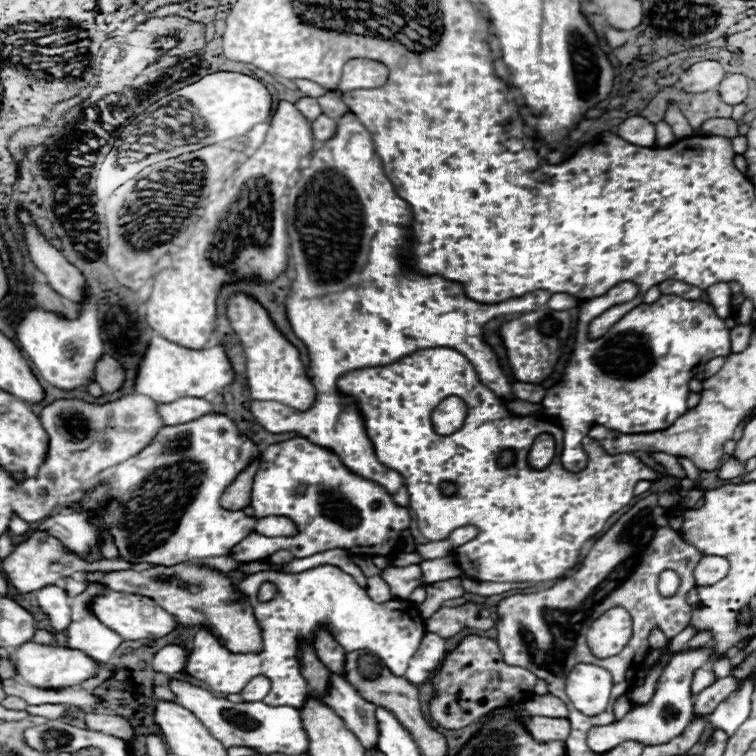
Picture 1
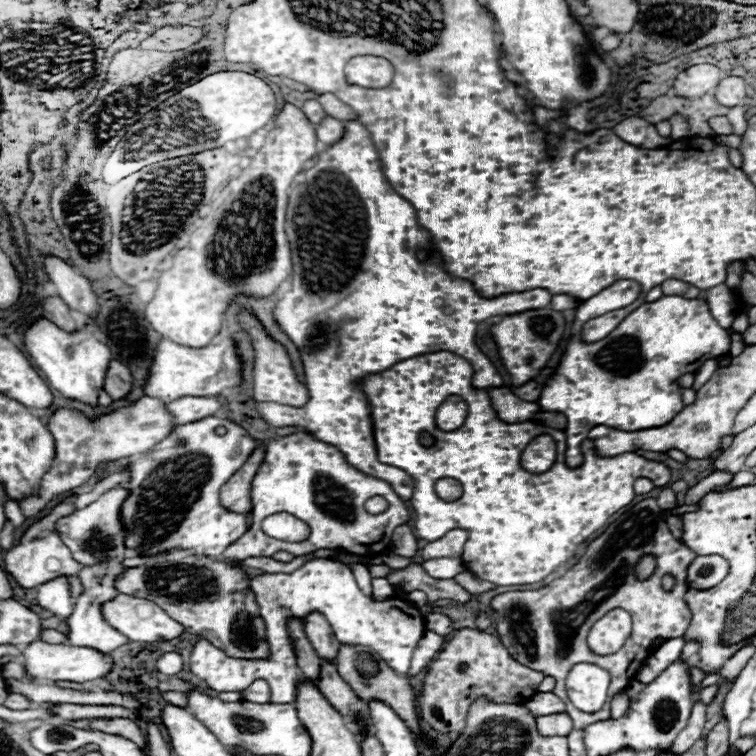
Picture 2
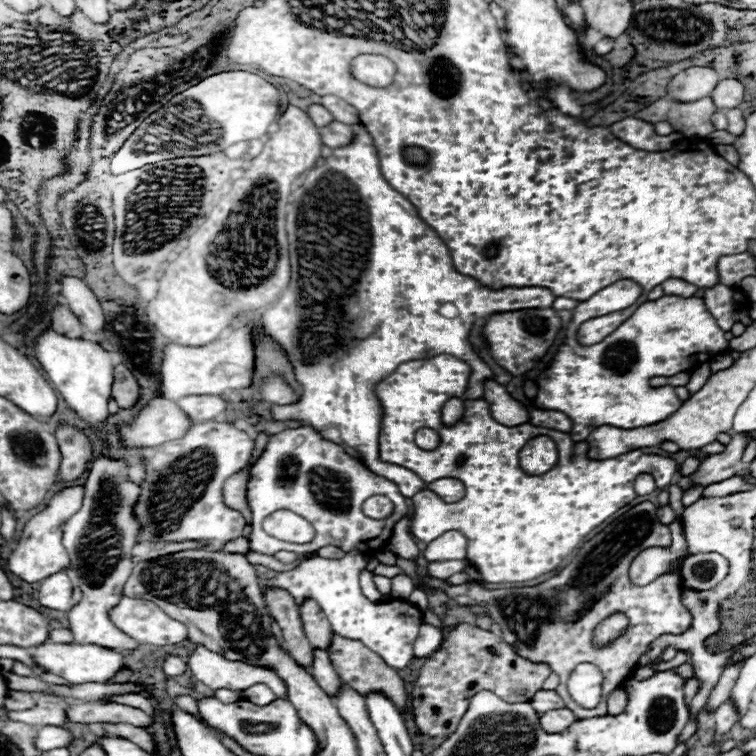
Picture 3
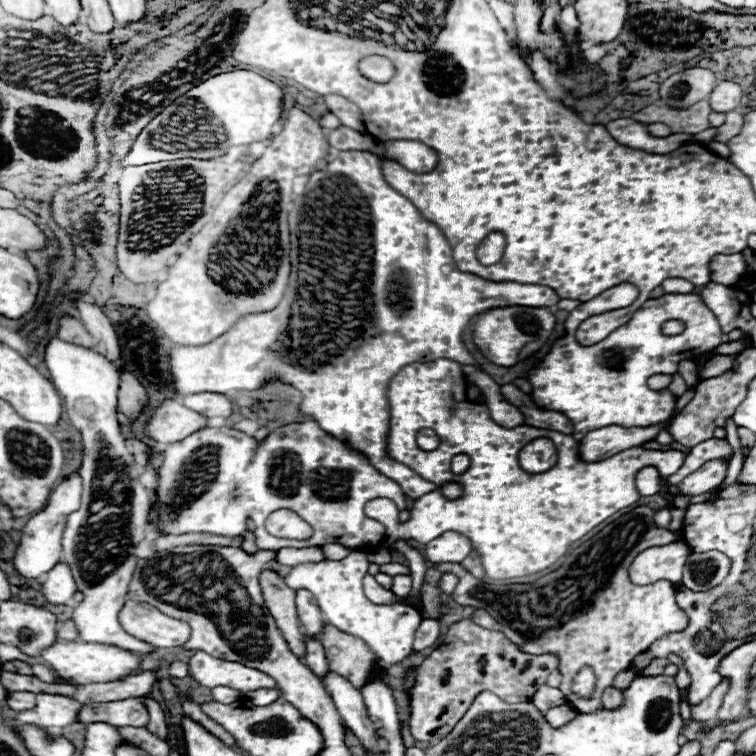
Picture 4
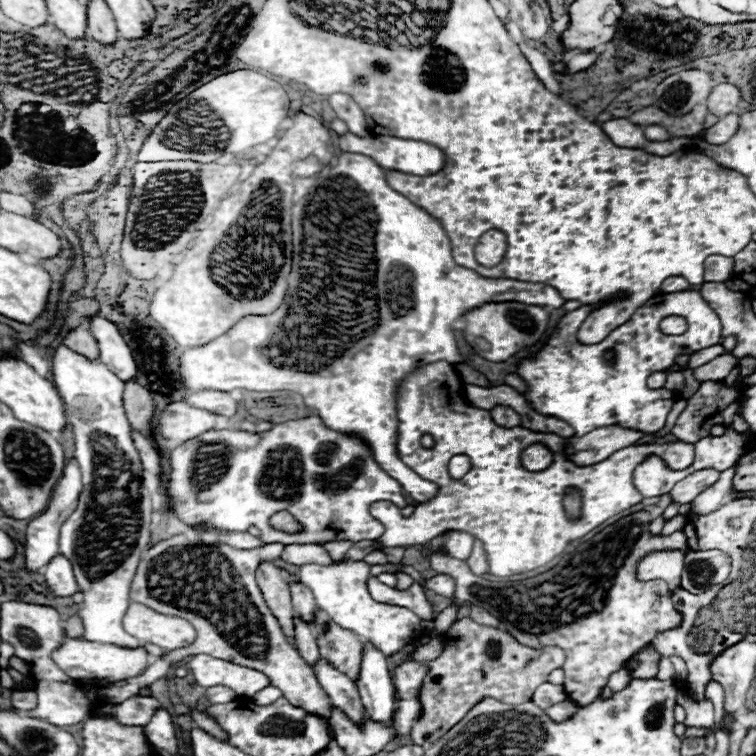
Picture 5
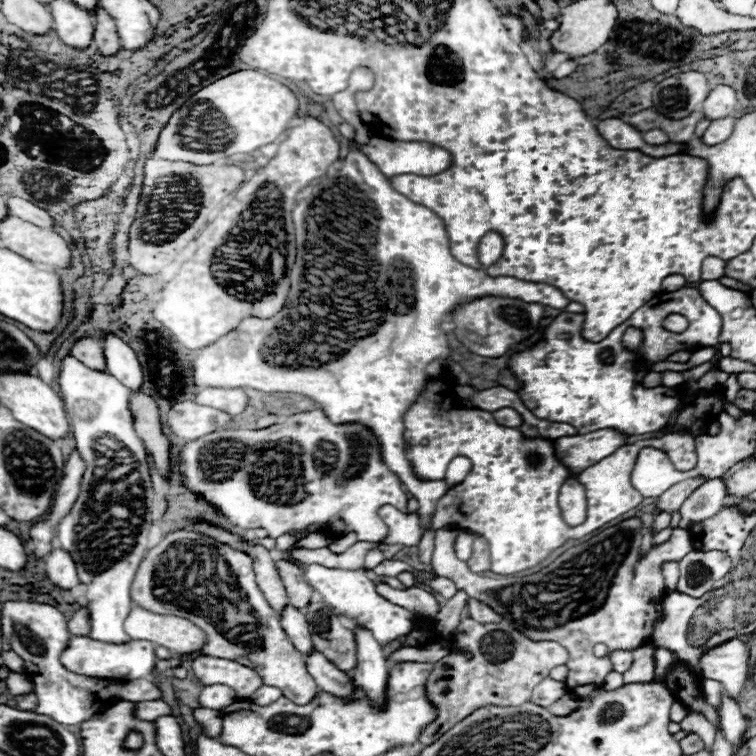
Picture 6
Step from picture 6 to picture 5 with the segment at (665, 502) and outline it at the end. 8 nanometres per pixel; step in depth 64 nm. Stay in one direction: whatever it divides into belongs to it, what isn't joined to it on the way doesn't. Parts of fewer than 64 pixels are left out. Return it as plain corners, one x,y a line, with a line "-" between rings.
700,470
696,474
690,474
688,478
684,478
682,482
678,482
670,492
670,500
676,504
688,504
690,500
694,500
702,490
706,490
708,486
712,486
718,480
720,474
716,474
716,470

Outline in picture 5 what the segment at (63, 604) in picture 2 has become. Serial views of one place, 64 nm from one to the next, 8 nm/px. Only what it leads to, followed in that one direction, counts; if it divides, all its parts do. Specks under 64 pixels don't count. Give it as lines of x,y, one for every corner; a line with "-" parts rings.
56,554
56,558
48,562
48,566
44,568
44,578
48,588
56,596
72,596
74,592
78,592
72,562
64,554

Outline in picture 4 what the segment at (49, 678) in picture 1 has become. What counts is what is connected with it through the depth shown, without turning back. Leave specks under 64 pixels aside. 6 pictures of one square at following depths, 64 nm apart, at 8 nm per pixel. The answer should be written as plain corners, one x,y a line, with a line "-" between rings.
56,642
44,650
42,658
56,668
56,672
70,684
94,684
94,682
114,682
136,674
140,666
140,654
108,646
108,644
90,644
90,642

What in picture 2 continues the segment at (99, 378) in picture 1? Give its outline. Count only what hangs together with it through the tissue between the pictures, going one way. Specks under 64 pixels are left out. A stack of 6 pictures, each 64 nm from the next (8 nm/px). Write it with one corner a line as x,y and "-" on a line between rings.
110,362
106,374
106,392
114,400
122,400
130,394
130,390
132,390
132,374
128,366
124,366
122,362

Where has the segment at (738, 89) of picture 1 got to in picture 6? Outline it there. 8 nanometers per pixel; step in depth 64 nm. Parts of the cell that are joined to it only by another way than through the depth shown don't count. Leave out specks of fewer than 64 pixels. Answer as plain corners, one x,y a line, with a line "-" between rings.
716,86
708,98
704,100
704,118
710,120
718,120
718,118
726,118
730,116
738,106
738,98
736,92
730,86

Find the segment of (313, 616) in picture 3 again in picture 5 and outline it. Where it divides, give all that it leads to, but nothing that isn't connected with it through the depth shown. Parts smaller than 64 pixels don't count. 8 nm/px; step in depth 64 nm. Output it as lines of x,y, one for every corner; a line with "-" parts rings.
290,574
288,588
290,588
290,596
292,596
294,614
300,614
304,620
310,620
312,614
314,614
314,610
316,610
312,590
306,588
304,584
300,584
300,582
294,578
294,574

